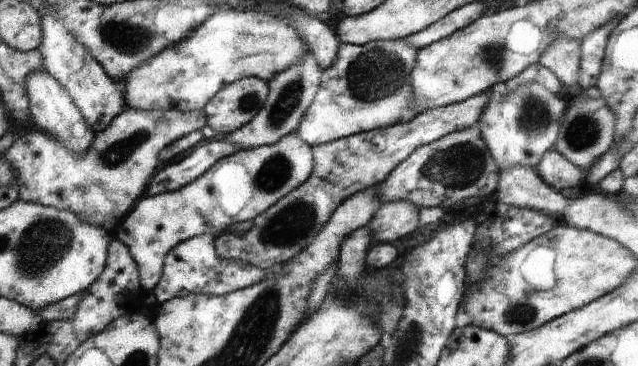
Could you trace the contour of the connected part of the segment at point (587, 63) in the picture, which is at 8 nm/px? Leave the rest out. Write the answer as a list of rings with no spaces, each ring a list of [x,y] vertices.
[[[619,19],[604,24],[580,42],[581,69],[579,84],[584,91],[598,83],[598,78],[602,73],[602,61],[605,59],[607,50],[606,46],[609,44],[610,34],[614,32],[617,23],[619,23]]]

